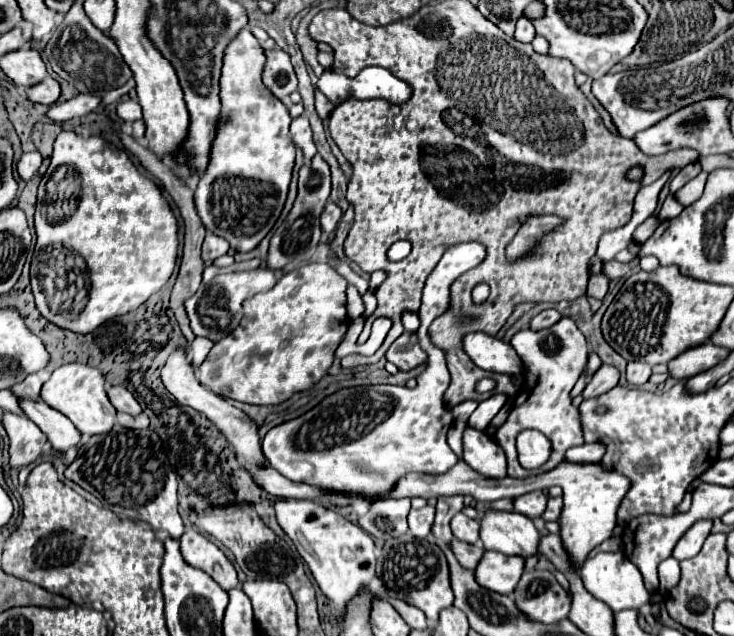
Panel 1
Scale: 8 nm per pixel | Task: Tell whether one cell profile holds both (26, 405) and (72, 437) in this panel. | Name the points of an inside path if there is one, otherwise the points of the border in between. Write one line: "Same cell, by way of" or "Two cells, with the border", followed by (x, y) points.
Same cell, by way of (48, 423)

